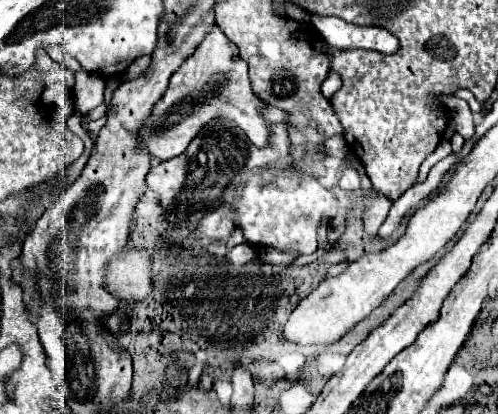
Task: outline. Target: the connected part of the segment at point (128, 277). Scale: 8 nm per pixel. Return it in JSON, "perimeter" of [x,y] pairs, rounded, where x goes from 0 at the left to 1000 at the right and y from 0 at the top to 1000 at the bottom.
{"perimeter":[[[257,599],[245,623],[233,623],[217,652],[217,696],[237,720],[285,725],[305,705],[297,628],[285,609]]]}

